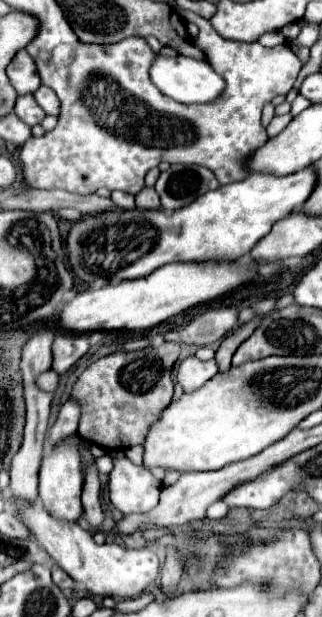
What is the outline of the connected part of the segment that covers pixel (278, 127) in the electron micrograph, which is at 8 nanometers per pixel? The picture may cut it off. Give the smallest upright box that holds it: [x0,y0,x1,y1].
[266,114,292,138]

